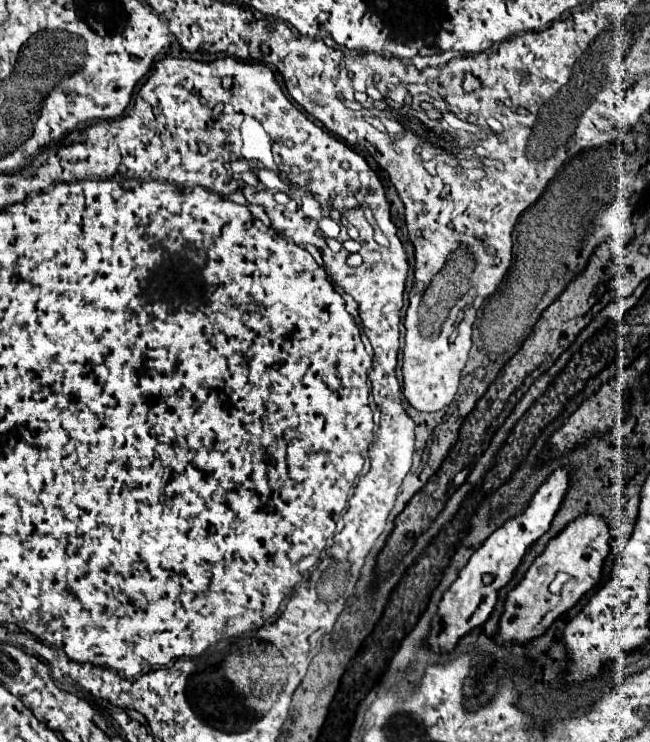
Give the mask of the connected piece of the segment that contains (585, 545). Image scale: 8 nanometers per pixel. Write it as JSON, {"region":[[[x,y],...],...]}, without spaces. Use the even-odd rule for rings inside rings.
{"region":[[[586,513],[586,515],[580,515],[574,521],[570,521],[548,543],[544,553],[532,563],[532,567],[528,569],[528,573],[520,581],[520,585],[508,593],[506,611],[500,619],[500,629],[498,629],[496,641],[524,643],[524,641],[530,641],[530,639],[542,635],[558,615],[568,611],[584,593],[594,589],[602,577],[604,559],[610,553],[610,539],[612,539],[612,527],[610,527],[608,519],[604,519],[598,513]],[[558,571],[572,575],[574,581],[564,587],[562,595],[552,595],[548,591],[548,583],[554,579],[554,575]]]}

